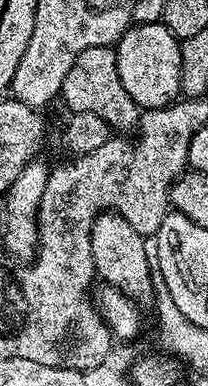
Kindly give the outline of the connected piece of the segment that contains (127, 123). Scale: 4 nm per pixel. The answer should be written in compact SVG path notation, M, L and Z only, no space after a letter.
M114 46L84 48L84 52L76 56L72 68L68 68L68 76L64 76L60 98L61 101L66 101L67 111L92 112L95 116L100 116L100 120L107 122L111 131L133 131L138 124L140 108L120 84L120 72L116 64L117 55L117 49Z

